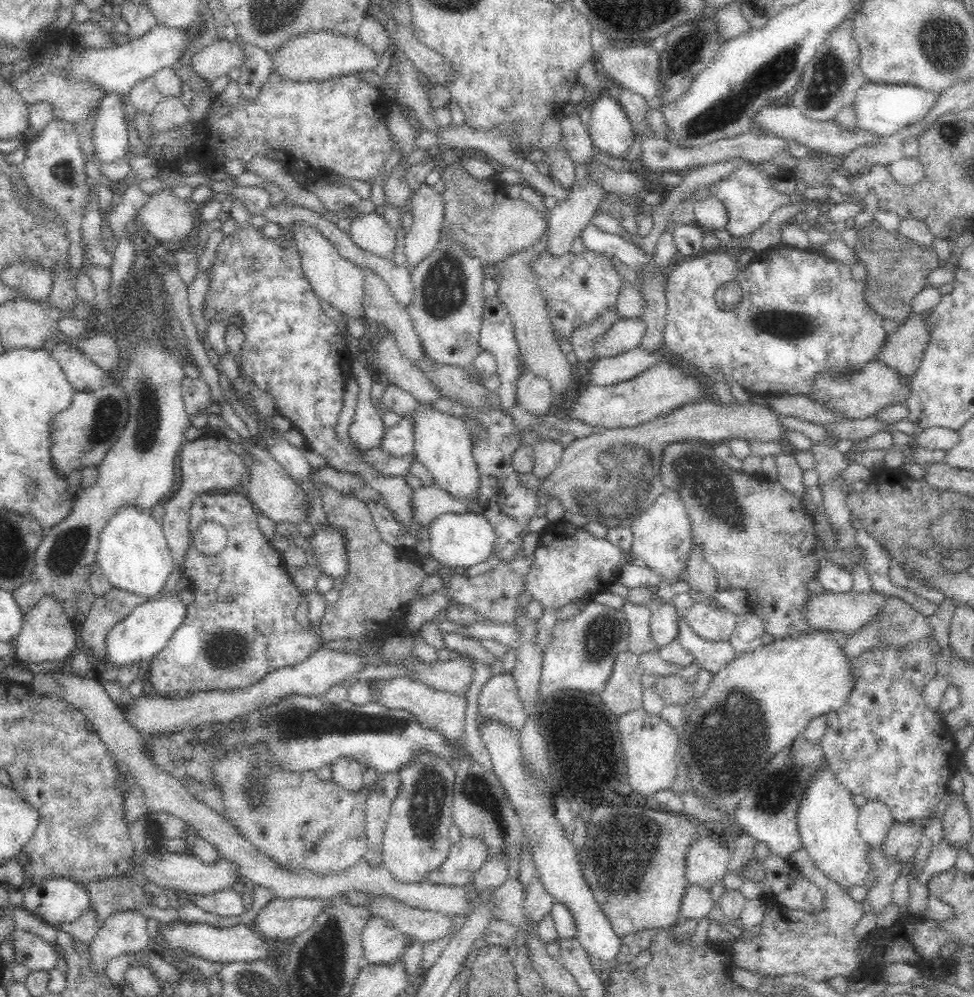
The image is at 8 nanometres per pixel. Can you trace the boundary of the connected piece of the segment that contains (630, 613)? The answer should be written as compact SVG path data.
M630 601L623 604L623 611L629 626L628 646L634 654L646 654L658 650L651 633L651 610L648 605L638 605Z

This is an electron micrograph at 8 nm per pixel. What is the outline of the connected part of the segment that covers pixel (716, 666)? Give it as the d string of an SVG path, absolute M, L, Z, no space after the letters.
M680 618L679 637L685 647L693 654L693 658L699 662L699 668L716 674L737 656L732 643L712 642L701 639L686 625L686 621Z

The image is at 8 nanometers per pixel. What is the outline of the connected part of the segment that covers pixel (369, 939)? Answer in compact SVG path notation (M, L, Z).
M371 917L361 935L364 964L384 965L400 961L411 940L390 919Z

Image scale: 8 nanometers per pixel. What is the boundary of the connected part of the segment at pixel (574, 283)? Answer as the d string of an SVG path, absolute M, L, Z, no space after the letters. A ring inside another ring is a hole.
M586 250L577 255L570 252L552 261L546 253L542 253L536 263L535 273L555 334L569 338L578 324L590 322L606 308L616 308L614 305L620 290L620 274L614 269L613 263L601 254Z

